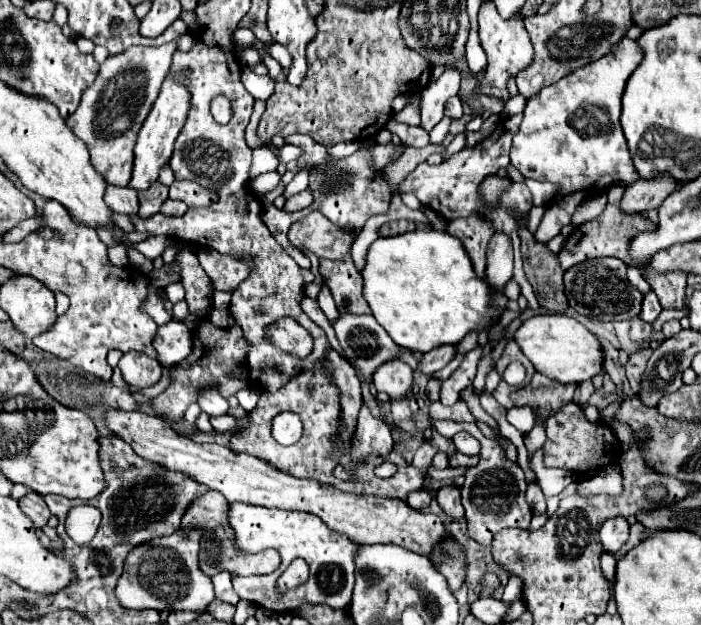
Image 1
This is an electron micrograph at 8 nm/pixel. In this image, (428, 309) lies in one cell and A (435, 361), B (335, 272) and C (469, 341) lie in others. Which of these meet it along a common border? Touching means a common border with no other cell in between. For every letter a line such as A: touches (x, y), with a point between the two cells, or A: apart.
A: touches (439, 345)
B: touches (362, 294)
C: touches (466, 334)

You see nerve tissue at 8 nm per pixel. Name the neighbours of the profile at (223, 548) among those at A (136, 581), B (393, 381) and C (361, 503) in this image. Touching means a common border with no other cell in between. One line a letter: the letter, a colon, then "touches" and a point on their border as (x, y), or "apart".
A: touches (200, 549)
B: apart
C: touches (221, 493)

